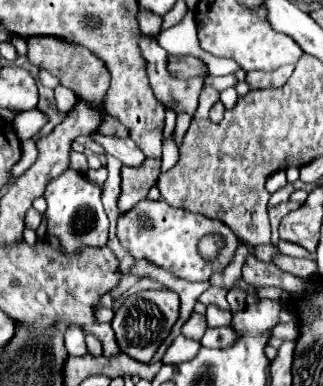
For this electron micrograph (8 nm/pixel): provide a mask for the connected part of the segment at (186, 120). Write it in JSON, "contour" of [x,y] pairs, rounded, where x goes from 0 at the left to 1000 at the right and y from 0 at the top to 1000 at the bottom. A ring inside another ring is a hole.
{"contour":[[[557,298],[557,303],[545,308],[545,339],[539,339],[539,360],[545,360],[551,386],[557,386],[557,376],[563,376],[563,355],[570,355],[570,345],[582,339],[582,324],[588,324],[588,303]]]}

